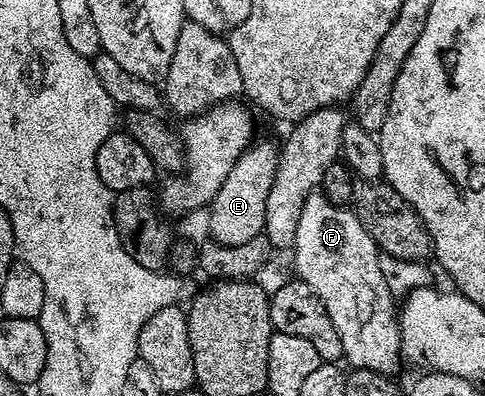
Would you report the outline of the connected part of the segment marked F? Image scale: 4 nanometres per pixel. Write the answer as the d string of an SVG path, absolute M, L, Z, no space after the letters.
M321 191L311 193L300 211L300 223L296 223L293 253L297 276L316 291L336 326L345 364L350 369L397 374L398 364L404 361L400 313L380 271L378 244L364 231L353 208L332 204Z

